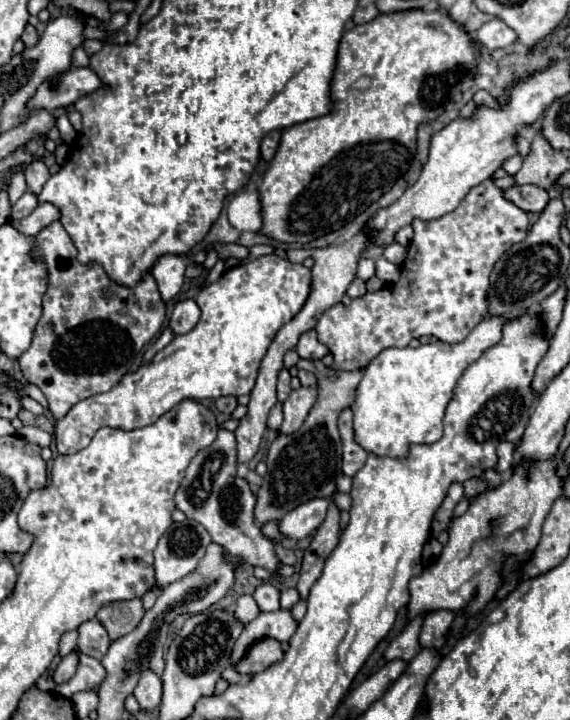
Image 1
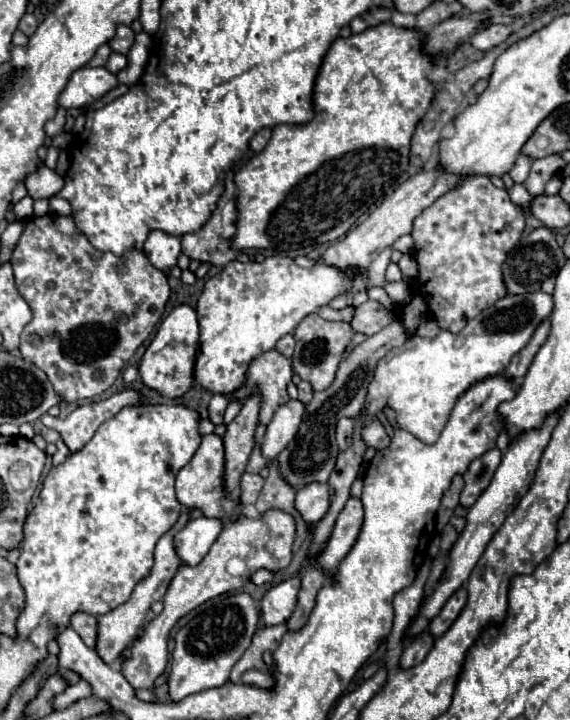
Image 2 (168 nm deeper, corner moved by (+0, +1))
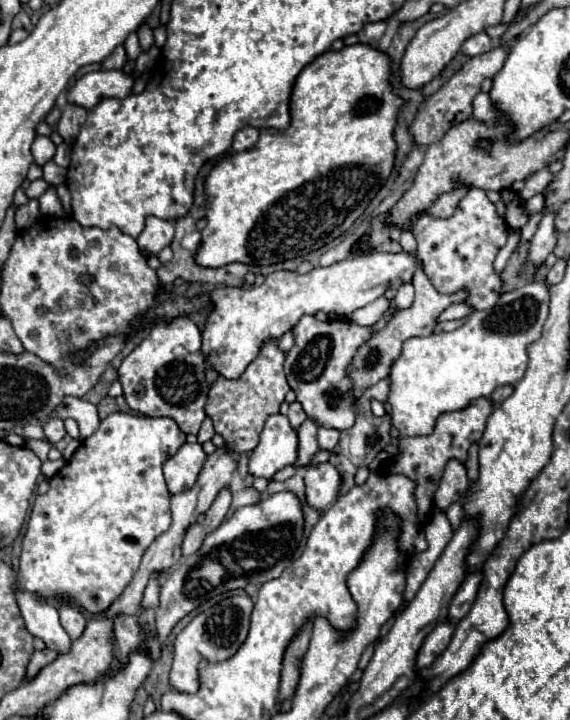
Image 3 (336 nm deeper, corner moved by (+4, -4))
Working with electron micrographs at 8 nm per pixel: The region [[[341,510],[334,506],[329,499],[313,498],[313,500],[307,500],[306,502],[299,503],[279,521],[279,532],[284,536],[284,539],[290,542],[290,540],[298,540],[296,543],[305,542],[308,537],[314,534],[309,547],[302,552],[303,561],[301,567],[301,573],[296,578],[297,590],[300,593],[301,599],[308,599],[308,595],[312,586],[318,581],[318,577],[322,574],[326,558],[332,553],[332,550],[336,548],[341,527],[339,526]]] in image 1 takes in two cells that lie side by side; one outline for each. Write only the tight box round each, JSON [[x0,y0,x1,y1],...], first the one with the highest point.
[[279,498,329,542],[296,503,341,599]]

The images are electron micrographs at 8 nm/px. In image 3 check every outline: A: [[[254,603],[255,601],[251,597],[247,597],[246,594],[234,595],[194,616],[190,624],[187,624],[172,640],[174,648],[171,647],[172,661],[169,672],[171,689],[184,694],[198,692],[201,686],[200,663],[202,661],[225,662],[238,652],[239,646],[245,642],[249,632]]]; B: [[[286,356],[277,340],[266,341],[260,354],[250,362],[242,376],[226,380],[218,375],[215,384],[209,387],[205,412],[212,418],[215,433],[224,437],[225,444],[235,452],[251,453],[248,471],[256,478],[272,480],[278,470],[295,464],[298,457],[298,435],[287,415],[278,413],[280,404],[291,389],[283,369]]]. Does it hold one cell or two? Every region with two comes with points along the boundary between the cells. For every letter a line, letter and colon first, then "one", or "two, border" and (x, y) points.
A: one
B: two, border (277, 413), (272, 413), (265, 420), (259, 433), (258, 441), (251, 452)

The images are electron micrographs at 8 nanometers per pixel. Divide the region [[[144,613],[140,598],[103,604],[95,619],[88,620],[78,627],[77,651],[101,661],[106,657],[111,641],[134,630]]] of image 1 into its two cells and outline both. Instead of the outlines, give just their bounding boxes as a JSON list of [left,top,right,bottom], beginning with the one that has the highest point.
[[95,598,145,641],[77,619,111,661]]

